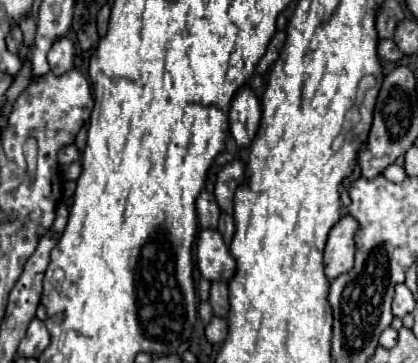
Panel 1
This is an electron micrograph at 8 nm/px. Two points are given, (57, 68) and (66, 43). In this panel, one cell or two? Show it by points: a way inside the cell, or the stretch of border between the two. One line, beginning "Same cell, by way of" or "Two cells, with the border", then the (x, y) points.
Same cell, by way of (65, 59)

